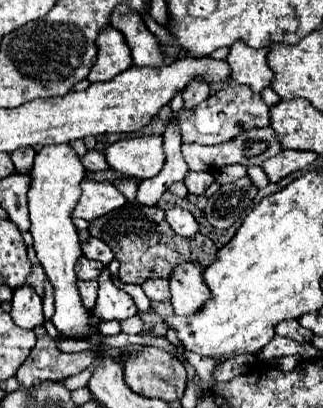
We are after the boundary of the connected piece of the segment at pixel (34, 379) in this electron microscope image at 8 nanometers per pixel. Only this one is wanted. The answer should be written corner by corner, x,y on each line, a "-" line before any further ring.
44,325
34,329
34,335
36,335
36,345
16,373
20,385
24,387
38,385
38,381
44,379
54,379
54,381
66,379
70,375
80,373
94,361
94,353
90,351
82,353
60,351

